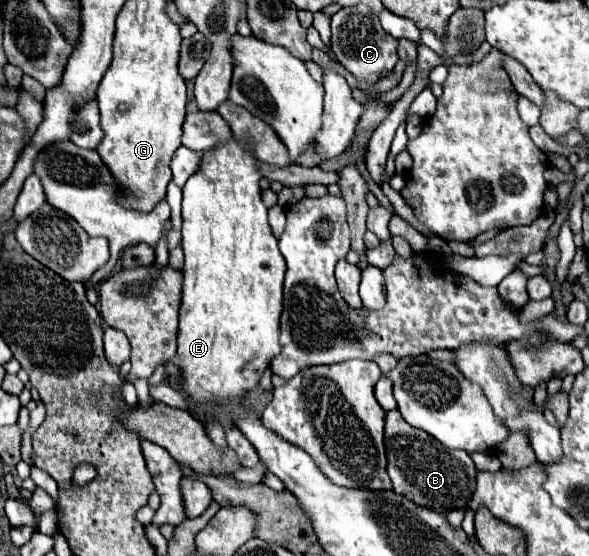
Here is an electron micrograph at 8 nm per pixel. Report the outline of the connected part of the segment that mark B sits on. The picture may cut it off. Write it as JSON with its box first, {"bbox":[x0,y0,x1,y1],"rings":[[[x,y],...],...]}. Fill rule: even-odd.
{"bbox":[386,410,476,512],"rings":[[[398,410],[386,414],[386,452],[388,474],[394,484],[394,492],[406,496],[418,506],[434,508],[438,512],[450,512],[454,508],[466,508],[474,494],[476,466],[464,450],[450,450],[434,440],[424,430],[416,430],[402,420]]]}

